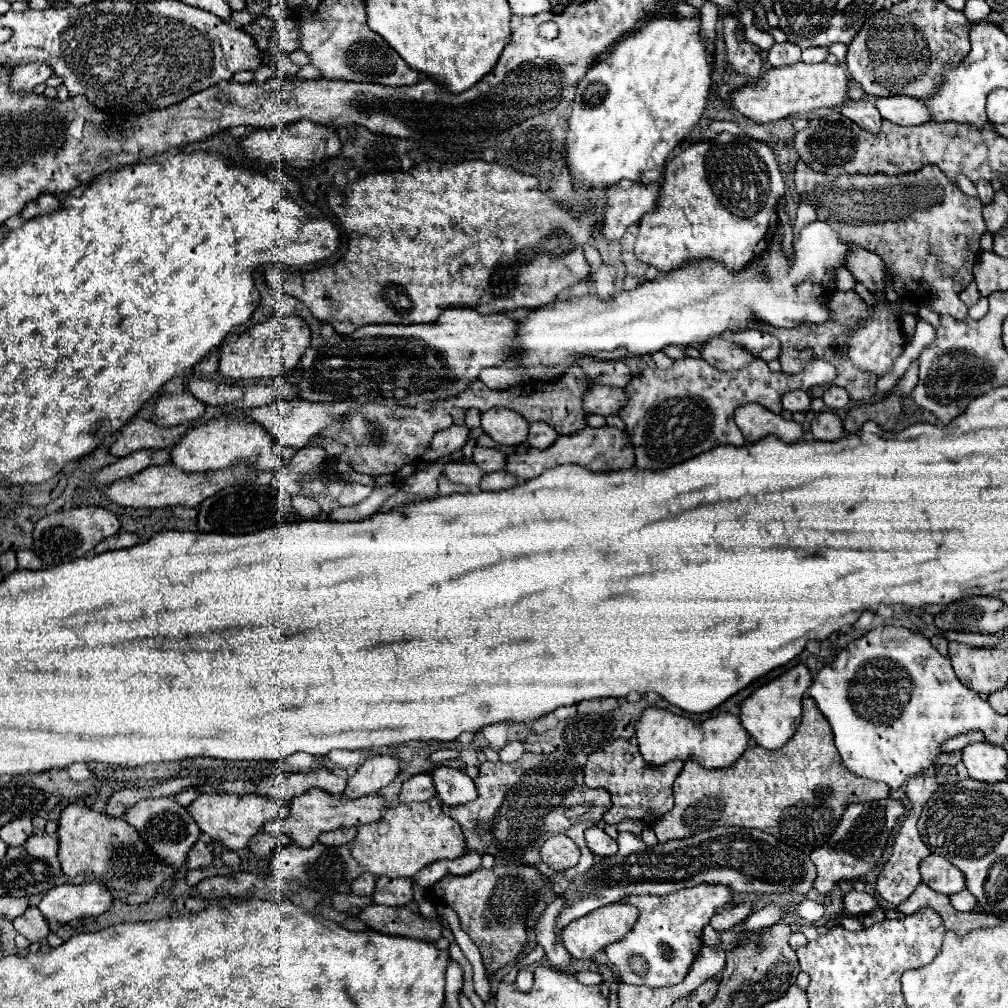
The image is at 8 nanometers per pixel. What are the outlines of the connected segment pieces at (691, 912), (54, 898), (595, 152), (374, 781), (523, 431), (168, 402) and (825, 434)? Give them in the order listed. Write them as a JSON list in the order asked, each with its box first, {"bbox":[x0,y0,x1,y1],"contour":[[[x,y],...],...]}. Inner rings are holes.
[{"bbox":[605,884,731,986],"contour":[[[699,884],[683,892],[671,892],[671,896],[629,896],[625,902],[639,908],[641,914],[625,938],[605,946],[605,954],[609,960],[607,964],[611,966],[611,970],[619,972],[621,982],[625,984],[673,986],[687,976],[691,964],[697,960],[697,954],[703,946],[701,932],[709,924],[711,916],[731,902],[731,890],[727,886]],[[631,956],[641,956],[647,962],[645,974],[637,976],[637,972],[631,970]]]},{"bbox":[39,882,113,924],"contour":[[[99,882],[85,884],[63,884],[51,888],[39,902],[39,910],[47,920],[59,920],[67,924],[69,920],[81,916],[99,916],[107,912],[113,904],[111,890]]]},{"bbox":[567,16,711,188],"contour":[[[699,16],[693,18],[651,18],[645,24],[641,24],[631,36],[619,40],[613,48],[607,50],[609,56],[605,60],[599,60],[597,64],[593,64],[589,68],[589,72],[583,76],[583,80],[577,86],[577,96],[573,100],[573,112],[569,116],[569,132],[567,132],[567,168],[573,180],[579,182],[587,182],[591,188],[601,188],[601,186],[611,186],[619,180],[631,180],[631,182],[639,182],[639,184],[651,184],[657,182],[661,178],[661,170],[665,166],[667,156],[675,150],[675,146],[679,146],[689,132],[699,124],[701,114],[705,110],[707,98],[709,98],[709,90],[711,90],[711,52],[707,50],[705,40],[701,38],[701,20]]]},{"bbox":[341,756,399,800],"contour":[[[371,756],[347,780],[341,798],[353,800],[369,794],[379,794],[399,772],[399,760],[393,756]]]},{"bbox":[481,408,529,446],"contour":[[[491,408],[481,414],[481,428],[501,446],[517,446],[527,438],[529,424],[507,408]]]},{"bbox":[151,392,205,426],"contour":[[[163,392],[153,406],[151,420],[159,426],[177,426],[185,422],[199,420],[205,414],[205,404],[199,402],[189,392],[167,394]]]},{"bbox":[811,412,845,440],"contour":[[[821,412],[811,422],[811,432],[817,440],[839,440],[845,434],[843,420],[835,412]]]}]

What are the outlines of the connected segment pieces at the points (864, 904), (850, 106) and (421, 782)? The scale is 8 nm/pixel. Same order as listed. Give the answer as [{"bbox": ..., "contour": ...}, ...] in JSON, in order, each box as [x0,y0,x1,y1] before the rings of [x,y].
[{"bbox":[845,890,877,916],"contour":[[[855,890],[847,892],[847,896],[845,896],[845,914],[847,916],[865,914],[865,912],[869,912],[873,908],[877,908],[877,902],[875,902],[875,898],[871,894],[855,892]]]},{"bbox":[841,100,881,134],"contour":[[[849,100],[843,104],[841,114],[871,134],[879,132],[881,128],[881,114],[873,100]]]},{"bbox":[399,774,435,802],"contour":[[[417,774],[411,776],[409,780],[403,782],[401,792],[399,792],[399,802],[425,802],[429,798],[433,798],[435,786],[429,774]]]}]

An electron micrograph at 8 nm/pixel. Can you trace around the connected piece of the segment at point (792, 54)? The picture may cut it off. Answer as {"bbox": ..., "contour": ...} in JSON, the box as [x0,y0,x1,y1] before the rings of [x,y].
{"bbox":[769,42,801,66],"contour":[[[791,42],[773,44],[773,48],[769,50],[769,62],[771,62],[771,66],[797,64],[797,62],[801,62],[801,48]]]}

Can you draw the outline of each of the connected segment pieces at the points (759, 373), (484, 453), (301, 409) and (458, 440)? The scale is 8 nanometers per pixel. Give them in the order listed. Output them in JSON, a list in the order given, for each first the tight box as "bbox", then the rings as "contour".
[{"bbox":[619,358,835,470],"contour":[[[703,358],[675,360],[671,370],[645,368],[625,388],[629,404],[619,416],[627,424],[627,434],[635,446],[635,468],[661,470],[681,464],[701,452],[707,452],[719,444],[743,446],[743,434],[733,422],[735,408],[757,402],[765,408],[771,406],[775,414],[781,414],[781,398],[791,390],[809,390],[819,384],[831,384],[835,380],[833,364],[825,360],[811,360],[807,370],[787,376],[769,370],[767,362],[753,360],[747,368],[737,372],[721,372],[711,368]]]},{"bbox":[473,448,507,472],"contour":[[[475,448],[473,460],[479,462],[481,464],[479,468],[483,468],[485,472],[497,472],[497,470],[505,468],[507,456],[501,450],[495,450],[495,448]]]},{"bbox":[241,400,335,450],"contour":[[[279,400],[273,404],[261,406],[261,408],[251,408],[251,410],[243,408],[241,414],[259,422],[267,432],[271,432],[271,436],[275,438],[277,444],[291,446],[295,450],[305,448],[313,436],[317,436],[321,430],[325,430],[335,420],[333,410],[327,404],[315,404],[315,402],[307,402],[307,400],[291,400],[291,402]]]},{"bbox":[423,424,469,464],"contour":[[[455,424],[451,428],[439,430],[431,440],[427,454],[423,454],[423,462],[431,464],[443,456],[451,456],[453,452],[461,450],[467,442],[467,432],[469,432],[467,426],[455,426]]]}]

